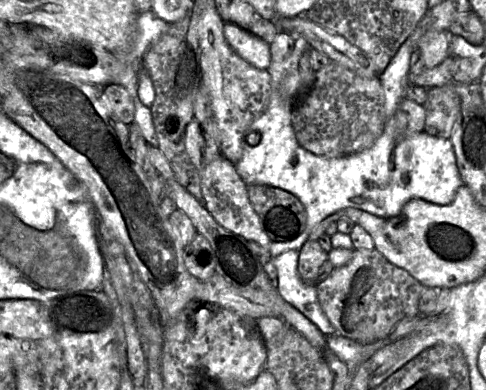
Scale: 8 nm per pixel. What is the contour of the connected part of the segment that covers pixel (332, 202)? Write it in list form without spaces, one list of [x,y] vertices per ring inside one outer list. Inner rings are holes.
[[[295,36],[293,48],[292,48],[291,52],[289,53],[289,55],[286,57],[286,59],[281,61],[281,62],[271,62],[269,68],[267,69],[267,71],[271,77],[271,94],[270,94],[270,98],[268,101],[268,105],[267,105],[266,109],[264,110],[264,112],[256,120],[254,120],[252,122],[252,124],[250,125],[250,127],[248,129],[248,131],[258,131],[261,135],[260,141],[256,146],[249,146],[246,142],[244,142],[243,143],[242,158],[240,159],[240,161],[238,163],[235,164],[236,171],[246,186],[267,185],[267,186],[283,189],[283,190],[288,191],[288,192],[292,193],[293,195],[295,195],[302,202],[302,204],[304,205],[304,207],[306,209],[307,220],[306,220],[306,226],[305,226],[304,231],[296,239],[294,239],[292,241],[288,241],[288,242],[271,241],[269,251],[270,251],[270,254],[272,257],[276,257],[276,256],[278,256],[282,253],[285,253],[287,251],[290,251],[290,250],[295,250],[295,251],[299,252],[301,247],[303,246],[303,244],[308,240],[309,234],[311,233],[313,228],[319,222],[324,220],[326,217],[328,217],[329,215],[336,213],[340,210],[343,210],[346,208],[355,208],[355,209],[359,209],[361,211],[367,212],[367,213],[372,214],[372,215],[377,216],[377,217],[391,218],[391,217],[398,216],[400,214],[403,206],[413,198],[423,199],[423,200],[435,203],[437,205],[449,205],[453,202],[457,190],[461,187],[460,185],[451,186],[451,184],[449,184],[452,182],[452,179],[453,179],[453,176],[452,176],[453,175],[453,163],[454,163],[454,168],[456,165],[456,168],[457,168],[457,171],[459,174],[459,170],[458,170],[457,162],[456,162],[456,157],[454,157],[455,155],[453,155],[454,148],[453,148],[451,140],[447,139],[447,138],[433,137],[424,131],[420,132],[420,133],[412,134],[412,135],[401,136],[401,135],[395,133],[395,126],[393,123],[393,119],[387,120],[386,125],[385,125],[385,129],[384,129],[384,133],[377,139],[377,141],[374,143],[374,145],[372,147],[362,151],[362,152],[359,152],[359,153],[355,153],[355,154],[351,154],[351,155],[347,155],[347,156],[343,156],[343,157],[337,157],[337,158],[328,158],[328,157],[323,157],[323,156],[317,156],[317,155],[305,150],[303,147],[301,147],[299,145],[299,143],[297,142],[297,139],[295,137],[295,133],[294,133],[294,130],[292,127],[292,123],[291,123],[291,112],[292,112],[293,103],[291,100],[286,99],[282,95],[281,84],[282,84],[283,78],[285,77],[285,75],[289,71],[291,71],[292,69],[298,68],[298,63],[299,63],[301,55],[309,48],[310,48],[309,44],[303,36]]]

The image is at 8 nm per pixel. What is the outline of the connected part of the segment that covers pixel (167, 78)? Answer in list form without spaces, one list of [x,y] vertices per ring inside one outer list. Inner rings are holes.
[[[189,13],[181,20],[170,23],[160,38],[148,48],[141,64],[155,89],[150,112],[158,140],[157,148],[168,159],[177,182],[204,206],[199,170],[191,163],[184,145],[186,126],[194,119],[193,103],[201,77],[196,14]]]

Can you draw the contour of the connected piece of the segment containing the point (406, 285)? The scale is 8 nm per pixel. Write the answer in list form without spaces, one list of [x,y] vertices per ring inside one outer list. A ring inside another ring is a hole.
[[[375,249],[354,250],[351,260],[346,265],[336,268],[324,281],[316,283],[320,307],[332,324],[334,335],[364,344],[386,338],[399,322],[418,316],[419,300],[424,287],[408,272],[389,262]]]

